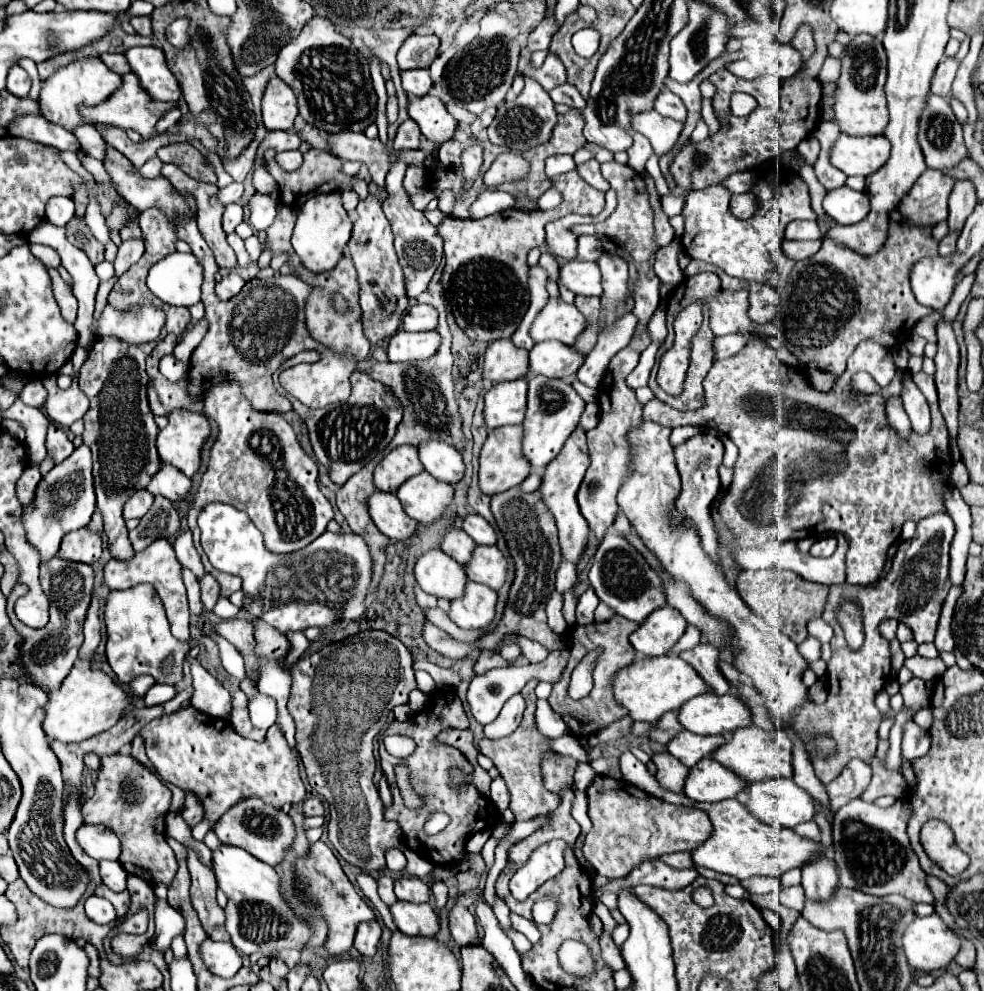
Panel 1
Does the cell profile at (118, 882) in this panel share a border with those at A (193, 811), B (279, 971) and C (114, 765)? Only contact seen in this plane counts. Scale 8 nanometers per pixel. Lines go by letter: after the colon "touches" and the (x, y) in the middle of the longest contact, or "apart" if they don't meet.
A: apart
B: apart
C: touches (123, 866)

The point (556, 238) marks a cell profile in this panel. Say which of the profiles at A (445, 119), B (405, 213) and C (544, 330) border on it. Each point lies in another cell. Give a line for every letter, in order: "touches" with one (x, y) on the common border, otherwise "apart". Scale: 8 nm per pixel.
A: apart
B: apart
C: apart

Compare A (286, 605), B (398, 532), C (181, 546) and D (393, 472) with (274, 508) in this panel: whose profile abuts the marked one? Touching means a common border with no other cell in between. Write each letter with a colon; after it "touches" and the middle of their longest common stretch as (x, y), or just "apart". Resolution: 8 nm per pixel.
A: touches (254, 526)
B: apart
C: touches (196, 551)
D: apart

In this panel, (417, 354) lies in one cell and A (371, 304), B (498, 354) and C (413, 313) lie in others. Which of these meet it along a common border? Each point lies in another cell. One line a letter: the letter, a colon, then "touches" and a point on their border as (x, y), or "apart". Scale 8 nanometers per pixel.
A: touches (393, 334)
B: apart
C: touches (417, 330)

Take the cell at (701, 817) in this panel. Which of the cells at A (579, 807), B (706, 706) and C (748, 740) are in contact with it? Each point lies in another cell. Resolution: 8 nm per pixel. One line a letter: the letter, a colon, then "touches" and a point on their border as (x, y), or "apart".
A: touches (587, 816)
B: apart
C: apart

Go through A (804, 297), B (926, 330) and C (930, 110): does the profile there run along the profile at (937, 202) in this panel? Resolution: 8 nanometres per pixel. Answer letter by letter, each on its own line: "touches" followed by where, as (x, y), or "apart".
A: touches (918, 224)
B: apart
C: touches (937, 169)

